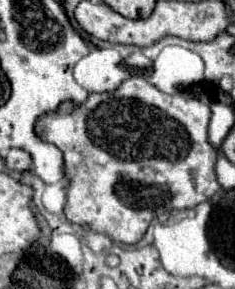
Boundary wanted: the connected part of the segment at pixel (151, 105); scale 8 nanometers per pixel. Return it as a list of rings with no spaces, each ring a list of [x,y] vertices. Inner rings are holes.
[[[131,75],[129,79],[125,79],[115,91],[111,93],[89,93],[87,101],[83,105],[75,105],[73,101],[65,101],[63,105],[57,107],[57,111],[45,113],[37,119],[35,123],[35,133],[47,141],[53,143],[55,147],[59,147],[59,151],[63,153],[63,169],[65,169],[65,177],[69,179],[69,189],[67,189],[67,201],[63,207],[63,213],[67,217],[67,221],[71,221],[73,225],[89,225],[95,231],[107,233],[113,241],[117,243],[125,243],[125,245],[133,245],[139,243],[141,237],[145,235],[149,221],[153,221],[153,217],[169,211],[169,209],[191,209],[207,199],[211,199],[217,191],[219,191],[219,181],[215,175],[215,159],[217,153],[213,153],[213,147],[207,141],[207,127],[209,127],[209,117],[211,117],[211,109],[207,103],[199,101],[199,99],[185,99],[181,93],[175,95],[167,95],[163,91],[159,91],[157,87],[153,87],[151,83],[147,83],[143,77]]]

